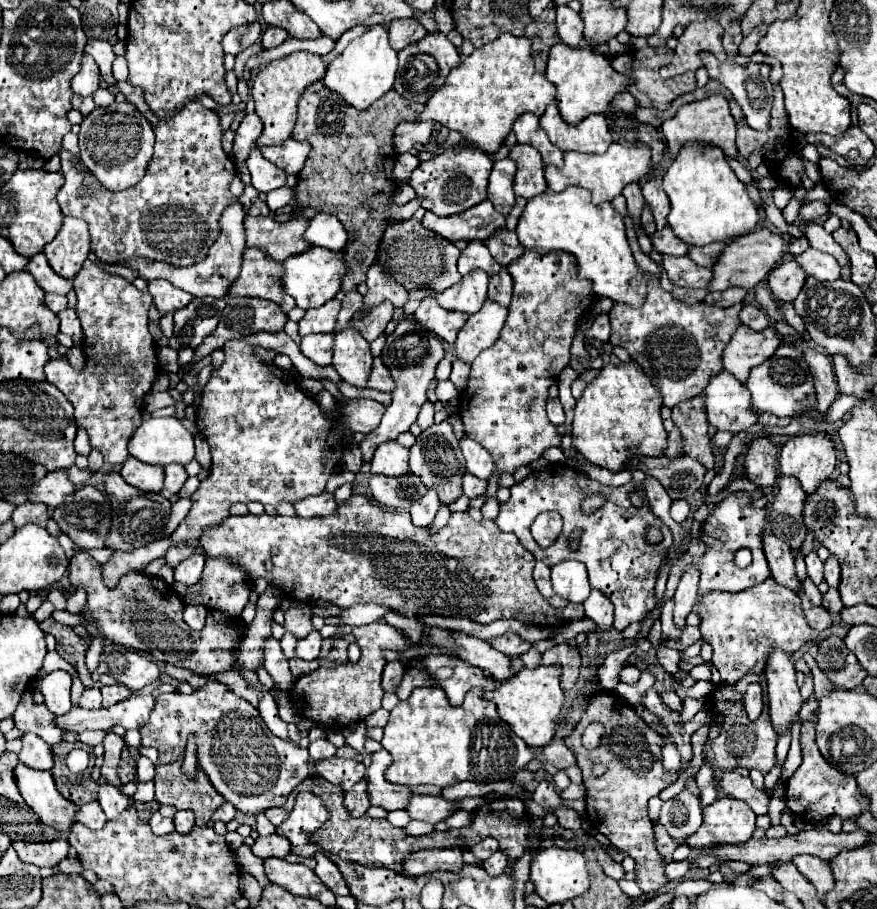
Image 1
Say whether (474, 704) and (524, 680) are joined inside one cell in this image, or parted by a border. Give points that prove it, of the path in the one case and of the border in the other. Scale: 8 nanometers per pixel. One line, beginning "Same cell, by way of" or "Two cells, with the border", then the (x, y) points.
Two cells, with the border (483, 691), (483, 697), (496, 704), (500, 718), (503, 718), (504, 722), (509, 724), (509, 727), (530, 747)

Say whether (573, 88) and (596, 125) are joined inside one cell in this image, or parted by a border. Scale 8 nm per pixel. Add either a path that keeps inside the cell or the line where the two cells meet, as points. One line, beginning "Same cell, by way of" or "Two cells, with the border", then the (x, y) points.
Two cells, with the border (555, 103), (558, 105), (565, 123), (568, 124), (579, 124), (585, 117), (592, 114), (605, 115)

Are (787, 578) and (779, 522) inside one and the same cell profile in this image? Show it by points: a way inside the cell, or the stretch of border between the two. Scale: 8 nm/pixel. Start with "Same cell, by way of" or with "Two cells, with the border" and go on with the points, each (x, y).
Two cells, with the border (768, 533), (776, 536), (776, 538), (780, 538), (780, 540), (783, 540), (786, 544), (789, 544), (790, 548), (795, 552)

